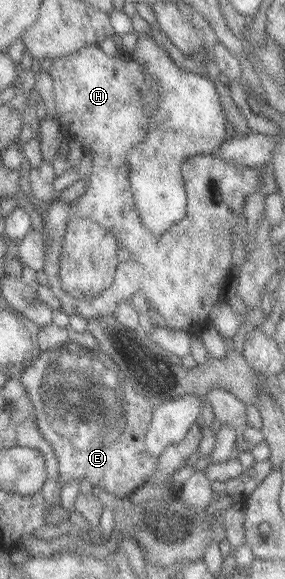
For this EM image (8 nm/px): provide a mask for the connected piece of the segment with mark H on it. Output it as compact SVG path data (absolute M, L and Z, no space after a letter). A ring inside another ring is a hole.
M86 45L72 54L51 59L46 66L46 71L52 79L51 96L56 111L55 120L60 125L63 135L77 140L82 154L90 157L90 174L88 173L87 181L79 196L73 201L64 198L54 200L46 211L40 211L43 236L47 244L42 272L46 276L46 286L59 302L58 308L68 315L79 318L100 318L112 315L118 305L129 302L136 293L142 293L144 301L156 310L156 320L162 326L186 331L192 324L204 322L210 308L221 302L222 286L232 264L232 242L236 238L234 226L242 215L245 198L263 186L260 168L226 164L221 158L216 158L212 154L187 156L178 166L179 180L185 188L185 215L182 221L174 223L162 235L149 236L148 232L144 231L136 210L132 208L132 195L128 196L125 154L147 131L147 120L155 109L157 99L155 84L145 82L141 66L131 56L122 53L107 56L97 45ZM71 216L93 221L110 232L115 241L118 241L118 245L124 246L124 249L130 253L128 262L117 263L112 283L104 288L104 291L94 294L92 298L74 298L66 294L60 286L58 256L64 228Z

